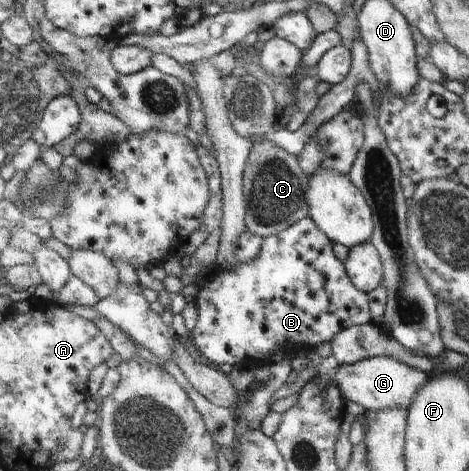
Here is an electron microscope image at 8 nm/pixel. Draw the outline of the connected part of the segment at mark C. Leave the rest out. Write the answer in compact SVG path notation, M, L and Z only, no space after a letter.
M260 140L253 144L248 154L243 171L243 198L245 201L245 226L250 233L267 238L280 233L294 225L298 220L307 217L307 201L304 197L307 190L307 175L299 166L295 155L270 140Z

